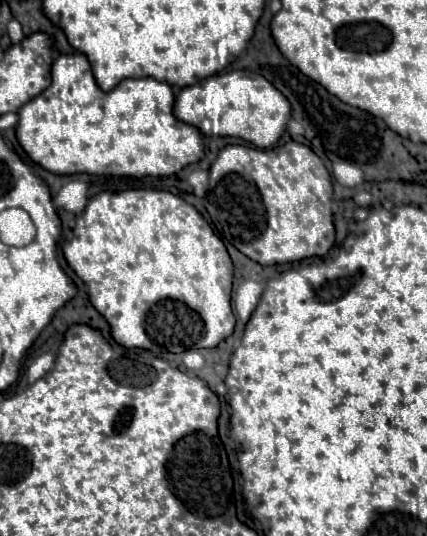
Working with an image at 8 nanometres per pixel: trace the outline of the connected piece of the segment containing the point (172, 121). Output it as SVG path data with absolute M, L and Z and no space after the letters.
M83 53L61 55L51 69L51 85L45 95L37 95L19 109L17 139L27 155L43 169L57 175L125 175L125 177L163 177L175 175L183 167L203 157L203 137L195 125L183 123L173 115L175 95L169 83L153 77L125 79L113 91L105 93L97 85L89 59Z

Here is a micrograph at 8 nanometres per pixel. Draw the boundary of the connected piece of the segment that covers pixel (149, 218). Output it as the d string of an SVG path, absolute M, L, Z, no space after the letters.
M129 189L129 191L119 191L119 193L109 193L103 191L95 195L83 215L77 219L77 225L73 229L73 239L63 247L63 255L69 263L69 267L85 281L89 287L89 299L93 307L109 321L113 339L123 345L123 347L139 347L139 349L149 349L157 355L163 353L183 353L189 349L203 349L203 347L217 347L219 341L229 337L235 327L235 315L231 311L231 287L233 287L233 263L231 257L223 245L223 241L213 233L209 223L201 217L201 213L183 201L181 197L169 193L169 191L153 191L153 189Z

